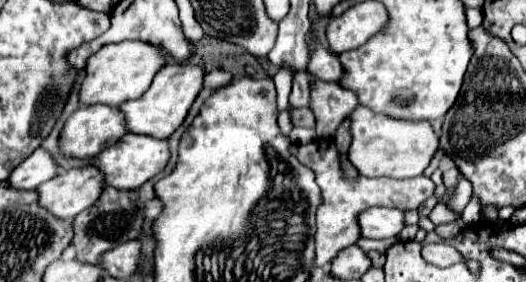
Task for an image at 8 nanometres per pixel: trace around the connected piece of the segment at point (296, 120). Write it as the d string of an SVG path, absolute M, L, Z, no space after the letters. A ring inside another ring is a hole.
M300 107L300 109L292 109L292 123L294 127L314 127L316 119L308 107Z

